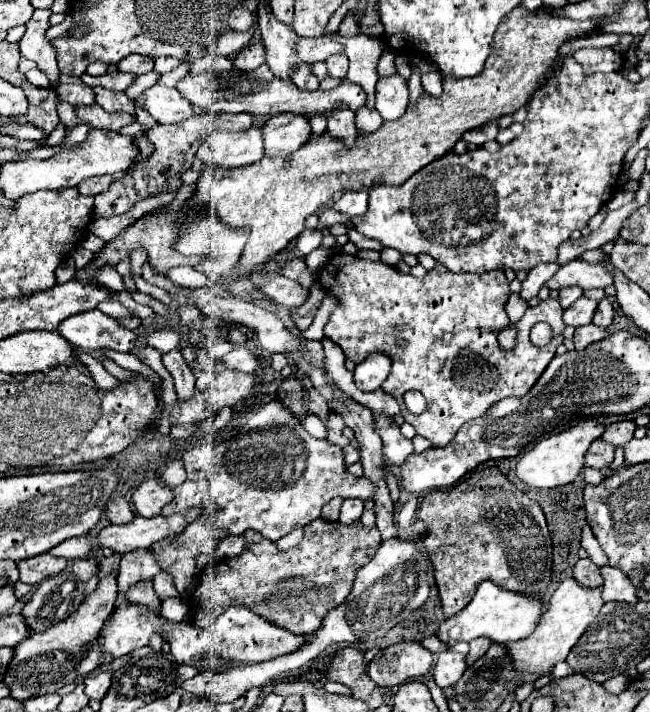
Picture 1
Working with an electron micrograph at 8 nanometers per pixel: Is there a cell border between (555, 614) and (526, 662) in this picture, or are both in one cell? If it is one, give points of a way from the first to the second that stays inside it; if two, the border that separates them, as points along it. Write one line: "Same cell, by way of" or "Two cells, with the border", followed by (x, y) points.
Same cell, by way of (544, 641)

